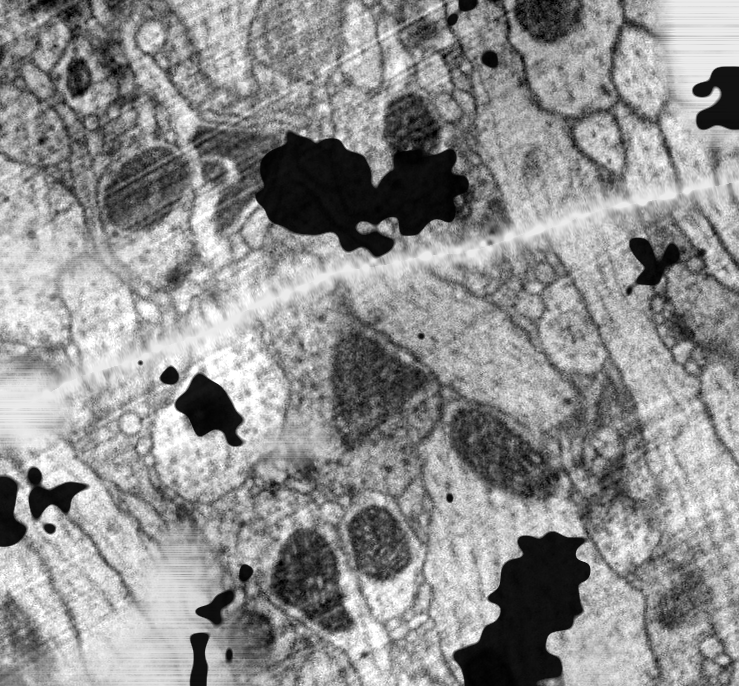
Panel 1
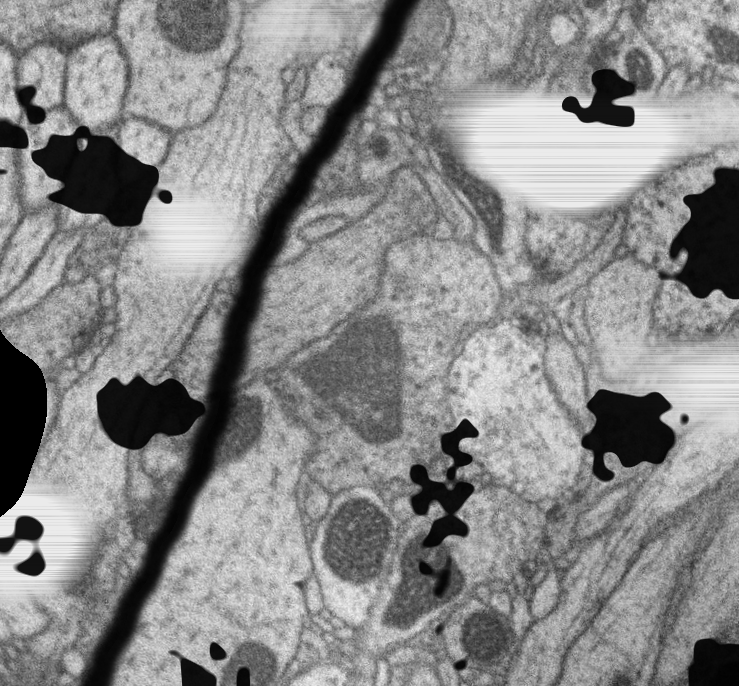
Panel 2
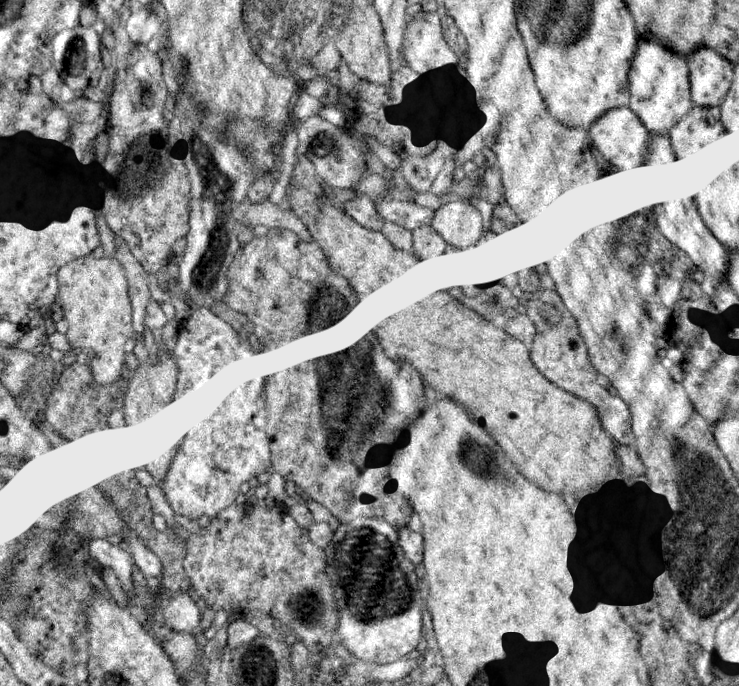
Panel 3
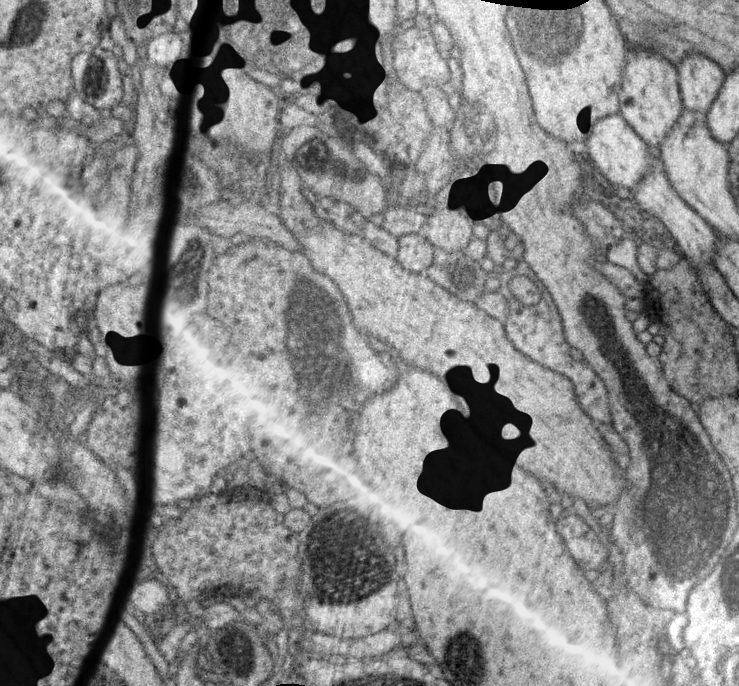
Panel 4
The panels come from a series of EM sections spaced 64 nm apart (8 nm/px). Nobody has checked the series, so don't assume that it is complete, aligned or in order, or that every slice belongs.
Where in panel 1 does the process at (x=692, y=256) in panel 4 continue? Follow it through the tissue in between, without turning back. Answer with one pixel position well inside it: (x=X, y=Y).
(x=652, y=180)

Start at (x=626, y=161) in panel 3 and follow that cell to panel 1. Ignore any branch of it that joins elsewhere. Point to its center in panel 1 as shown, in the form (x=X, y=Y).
(x=598, y=136)

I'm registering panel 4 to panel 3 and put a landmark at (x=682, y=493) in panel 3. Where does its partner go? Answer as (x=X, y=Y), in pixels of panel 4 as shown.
(x=661, y=466)

